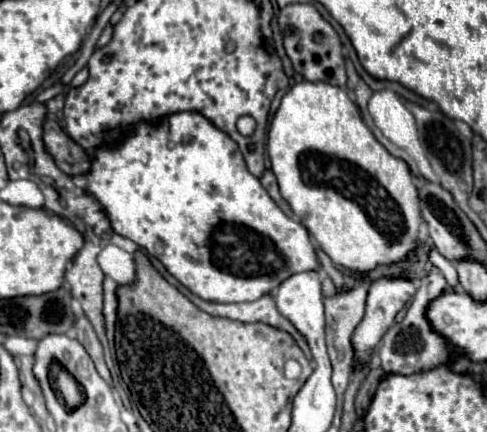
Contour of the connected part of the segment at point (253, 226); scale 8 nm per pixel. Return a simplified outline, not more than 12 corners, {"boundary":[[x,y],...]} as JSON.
{"boundary":[[197,112],[93,152],[117,234],[193,294],[319,270],[303,224]]}

